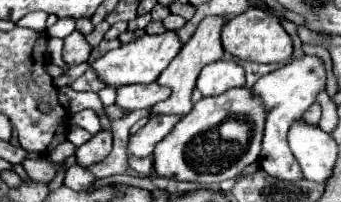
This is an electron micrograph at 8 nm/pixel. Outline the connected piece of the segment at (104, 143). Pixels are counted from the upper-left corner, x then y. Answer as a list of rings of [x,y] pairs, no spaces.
[[[102,129],[96,135],[92,135],[90,141],[86,141],[84,145],[78,147],[78,151],[76,151],[78,163],[82,167],[88,167],[88,165],[92,165],[92,163],[102,161],[104,157],[108,157],[108,153],[112,151],[112,139],[114,139],[112,131],[106,131],[106,129]]]

